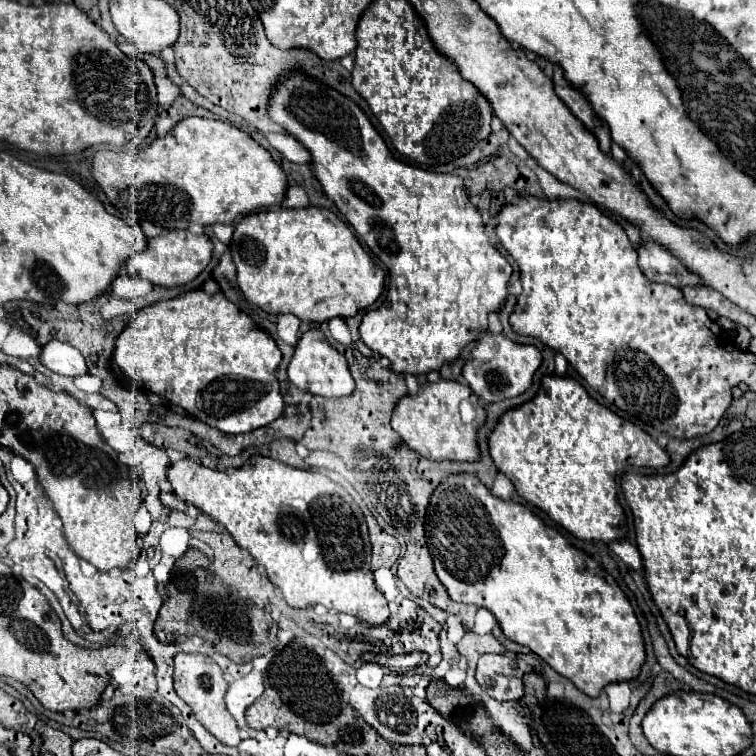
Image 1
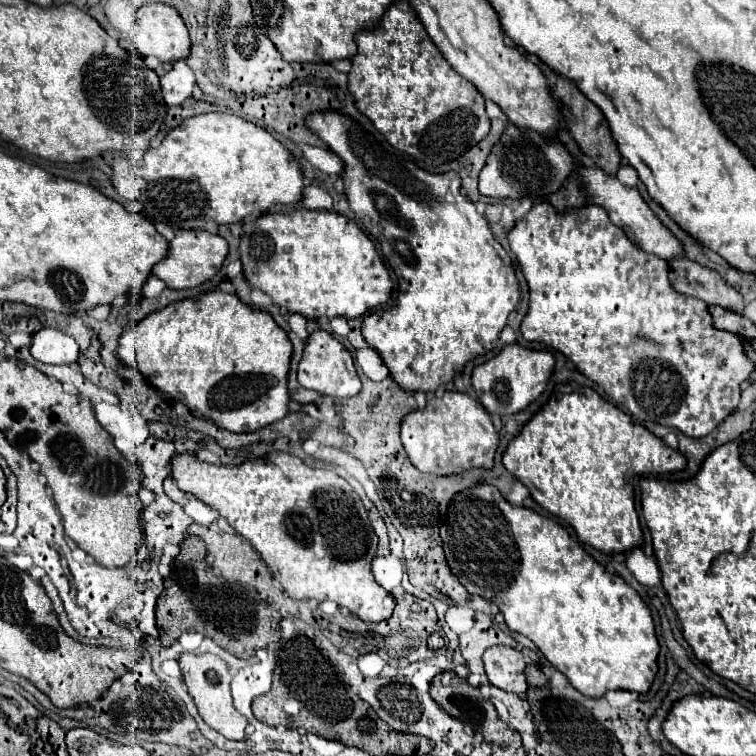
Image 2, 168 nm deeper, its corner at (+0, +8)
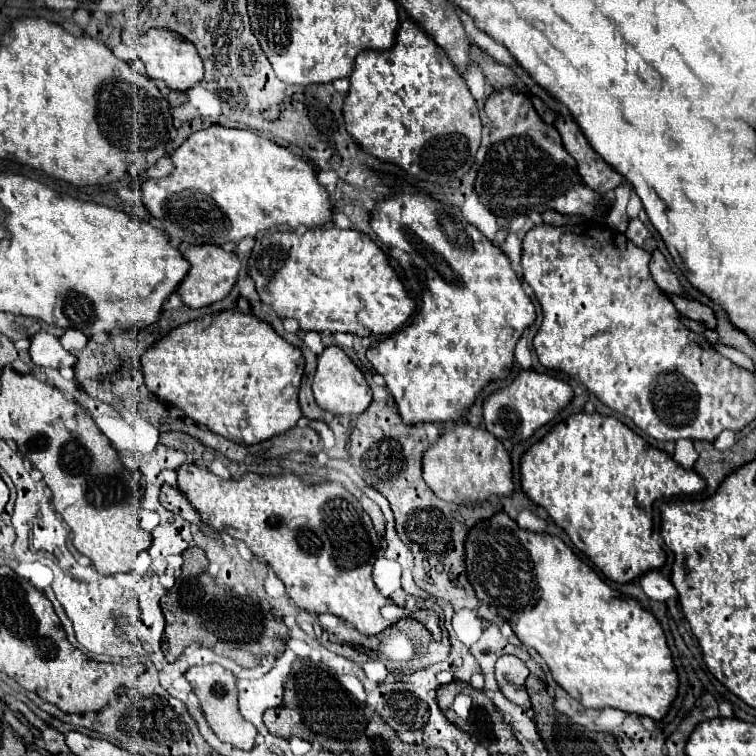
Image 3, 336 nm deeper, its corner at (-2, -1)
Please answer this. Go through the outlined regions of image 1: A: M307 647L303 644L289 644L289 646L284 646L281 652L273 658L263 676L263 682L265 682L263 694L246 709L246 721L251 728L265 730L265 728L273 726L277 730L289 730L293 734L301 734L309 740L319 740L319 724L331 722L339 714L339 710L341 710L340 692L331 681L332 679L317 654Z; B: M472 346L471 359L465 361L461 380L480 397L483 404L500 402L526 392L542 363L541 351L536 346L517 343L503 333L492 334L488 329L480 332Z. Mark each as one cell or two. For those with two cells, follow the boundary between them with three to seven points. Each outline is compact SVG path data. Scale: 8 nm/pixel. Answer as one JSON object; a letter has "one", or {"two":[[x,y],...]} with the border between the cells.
{"A":"one","B":"one"}

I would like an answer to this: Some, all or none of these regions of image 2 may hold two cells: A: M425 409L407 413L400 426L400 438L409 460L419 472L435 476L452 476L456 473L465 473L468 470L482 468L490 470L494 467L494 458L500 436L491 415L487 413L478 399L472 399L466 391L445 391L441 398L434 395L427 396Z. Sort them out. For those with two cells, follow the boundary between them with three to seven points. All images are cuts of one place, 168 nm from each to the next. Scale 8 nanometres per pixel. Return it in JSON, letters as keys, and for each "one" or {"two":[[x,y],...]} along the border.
{"A":"one"}

